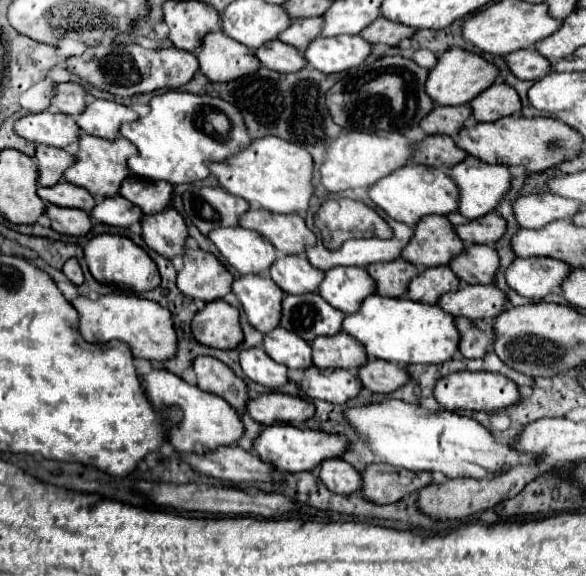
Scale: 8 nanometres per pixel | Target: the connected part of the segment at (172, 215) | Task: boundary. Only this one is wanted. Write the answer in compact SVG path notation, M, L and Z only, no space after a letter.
M165 208L157 214L147 214L141 220L145 244L165 258L183 254L187 228L183 216L175 208Z

